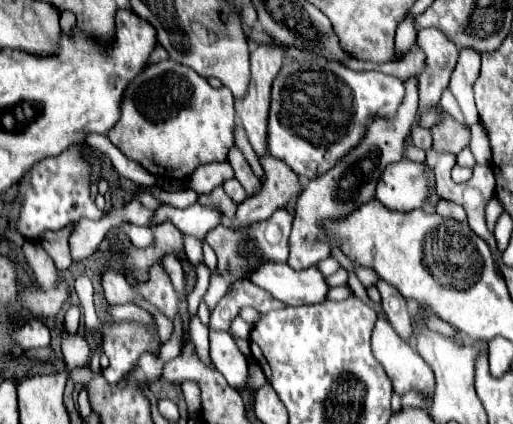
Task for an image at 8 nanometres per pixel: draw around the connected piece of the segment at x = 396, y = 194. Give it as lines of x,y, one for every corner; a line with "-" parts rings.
399,160
385,168
375,188
375,198
391,210
411,212
423,208
431,190
435,188
433,174
425,164

